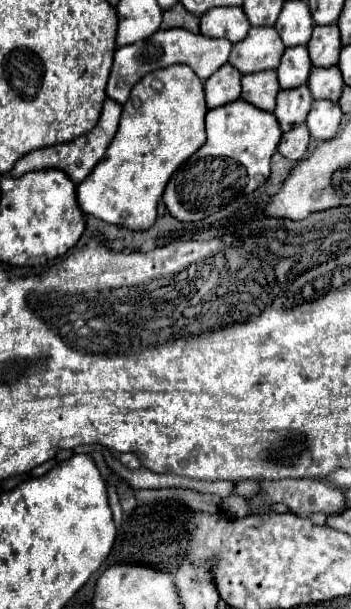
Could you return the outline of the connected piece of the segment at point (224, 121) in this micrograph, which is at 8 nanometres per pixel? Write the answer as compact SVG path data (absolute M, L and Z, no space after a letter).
M243 99L209 109L205 129L205 145L175 171L163 191L163 203L171 217L187 223L201 221L239 195L253 193L269 177L269 161L281 139L273 113L265 113Z

